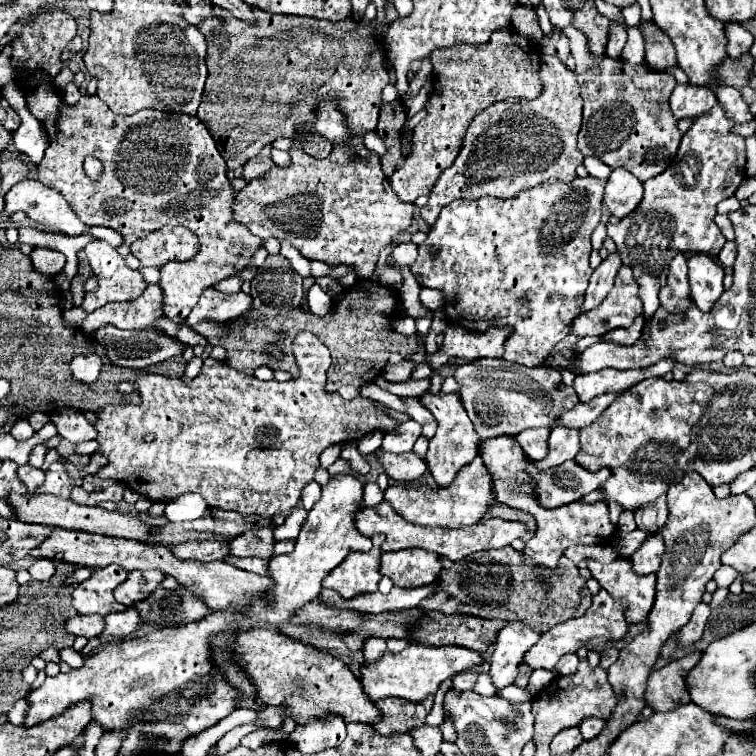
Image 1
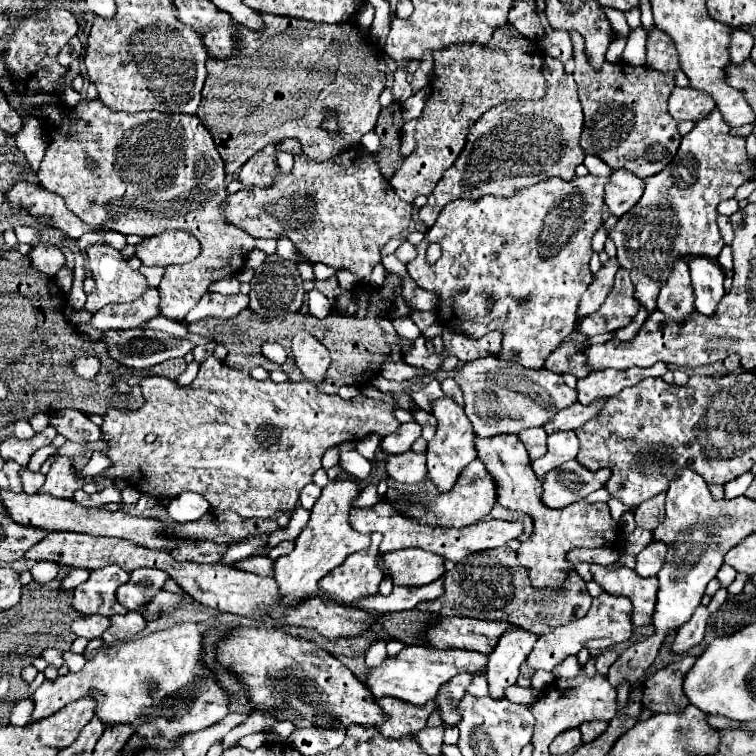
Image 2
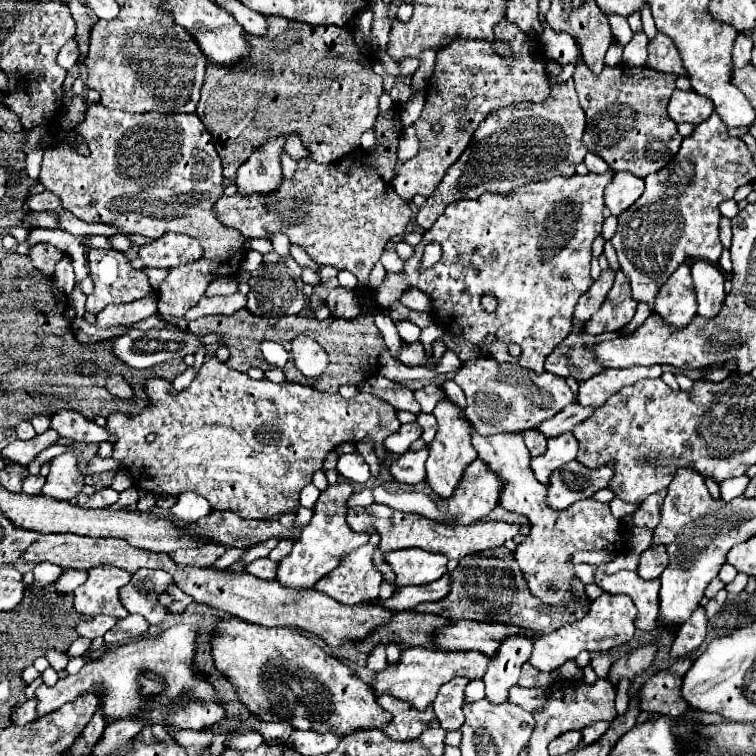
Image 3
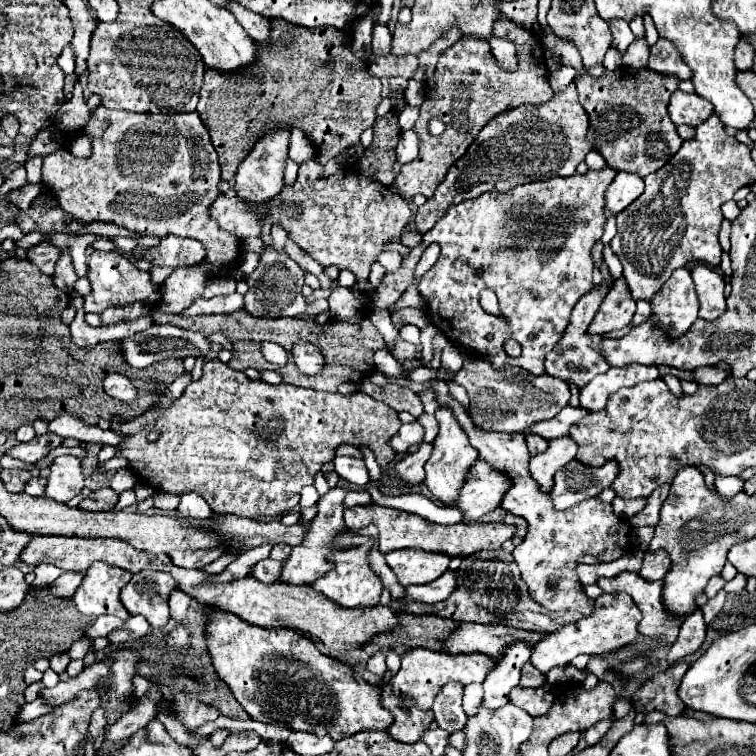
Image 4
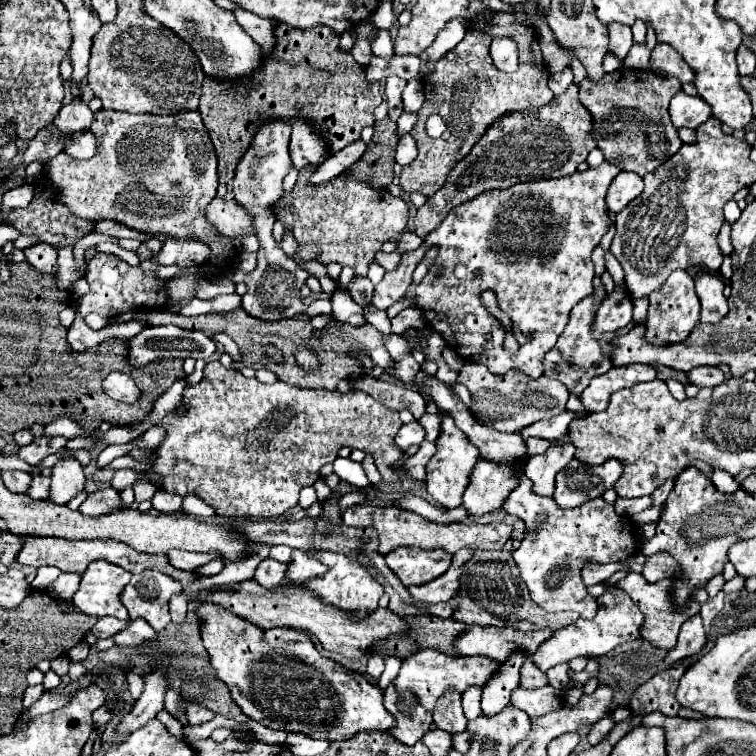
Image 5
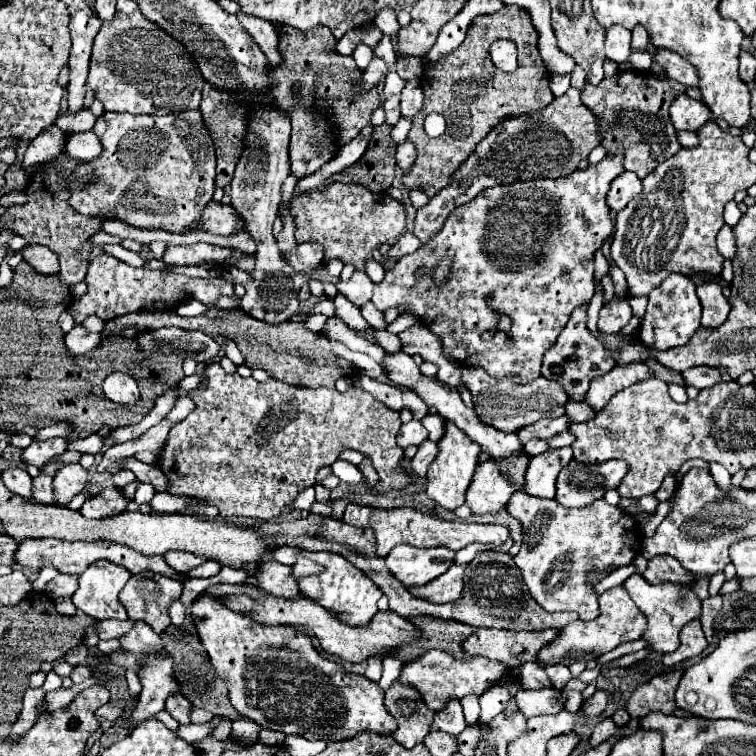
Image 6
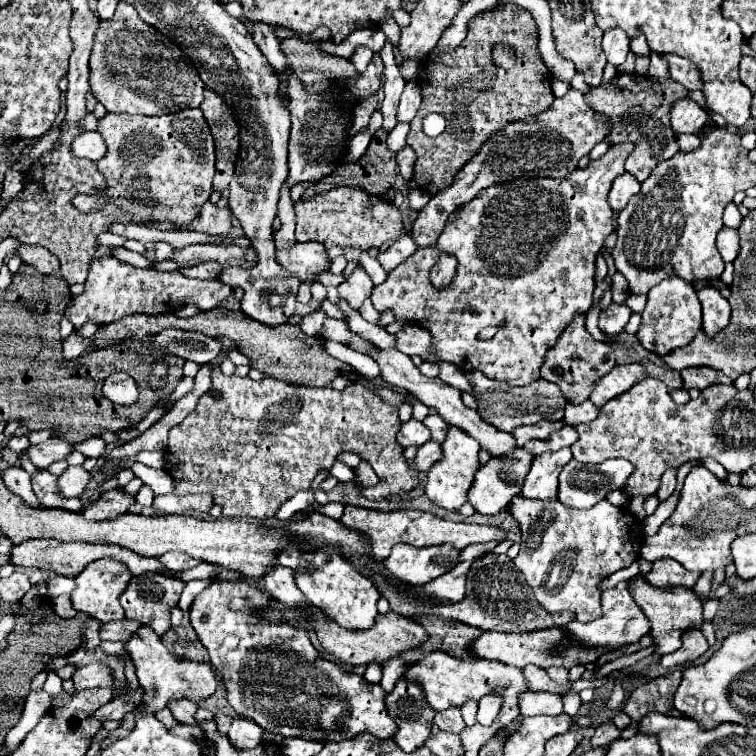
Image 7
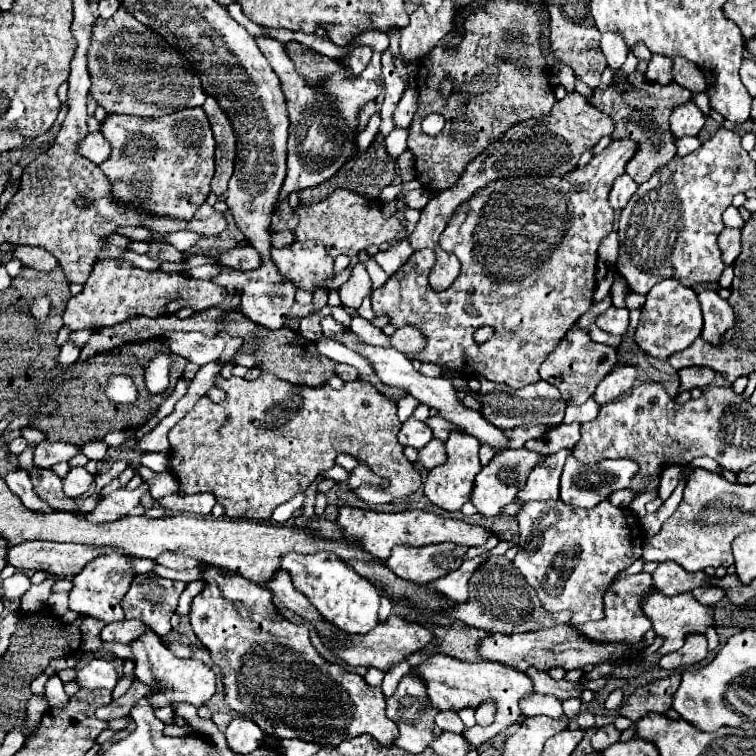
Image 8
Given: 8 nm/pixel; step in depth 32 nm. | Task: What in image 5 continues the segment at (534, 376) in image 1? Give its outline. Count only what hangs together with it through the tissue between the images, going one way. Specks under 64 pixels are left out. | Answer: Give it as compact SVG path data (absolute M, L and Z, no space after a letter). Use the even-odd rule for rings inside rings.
M464 364L458 376L458 382L464 384L472 394L472 412L474 416L486 424L496 428L498 432L520 432L522 428L542 420L552 418L564 412L564 406L568 402L568 390L558 380L540 376L536 380L530 380L528 376L520 372L508 372L504 376L490 374L490 370L482 364Z

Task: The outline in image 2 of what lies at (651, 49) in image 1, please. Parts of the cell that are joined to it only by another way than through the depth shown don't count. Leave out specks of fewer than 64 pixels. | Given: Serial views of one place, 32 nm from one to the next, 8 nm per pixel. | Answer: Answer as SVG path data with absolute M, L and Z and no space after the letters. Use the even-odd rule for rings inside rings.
M654 28L654 32L648 36L646 48L648 48L646 64L650 68L656 68L660 72L678 72L680 70L678 52L672 44L672 38L666 36L664 32L658 32L658 28Z

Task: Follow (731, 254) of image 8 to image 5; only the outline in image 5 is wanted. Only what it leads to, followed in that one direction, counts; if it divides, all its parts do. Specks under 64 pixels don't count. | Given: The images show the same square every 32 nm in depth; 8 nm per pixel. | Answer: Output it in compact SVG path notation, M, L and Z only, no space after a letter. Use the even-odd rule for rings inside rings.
M724 222L724 226L720 228L720 234L718 234L718 246L720 246L720 252L724 256L730 256L732 254L732 240L730 240L730 224Z

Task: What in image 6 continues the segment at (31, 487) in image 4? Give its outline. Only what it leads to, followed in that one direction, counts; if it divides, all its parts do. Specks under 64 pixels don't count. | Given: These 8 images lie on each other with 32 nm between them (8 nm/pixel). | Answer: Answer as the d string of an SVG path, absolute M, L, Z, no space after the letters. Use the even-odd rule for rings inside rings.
M40 472L38 476L32 478L32 492L36 502L42 504L58 504L56 496L54 496L54 488L52 488L52 476Z

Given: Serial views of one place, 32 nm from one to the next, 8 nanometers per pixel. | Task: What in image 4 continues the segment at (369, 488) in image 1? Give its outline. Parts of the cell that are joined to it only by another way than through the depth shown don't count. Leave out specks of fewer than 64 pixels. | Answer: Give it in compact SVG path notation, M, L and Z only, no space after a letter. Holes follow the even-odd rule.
M358 490L358 492L350 492L344 500L344 508L352 508L352 506L360 506L360 504L368 504L372 502L368 490Z

